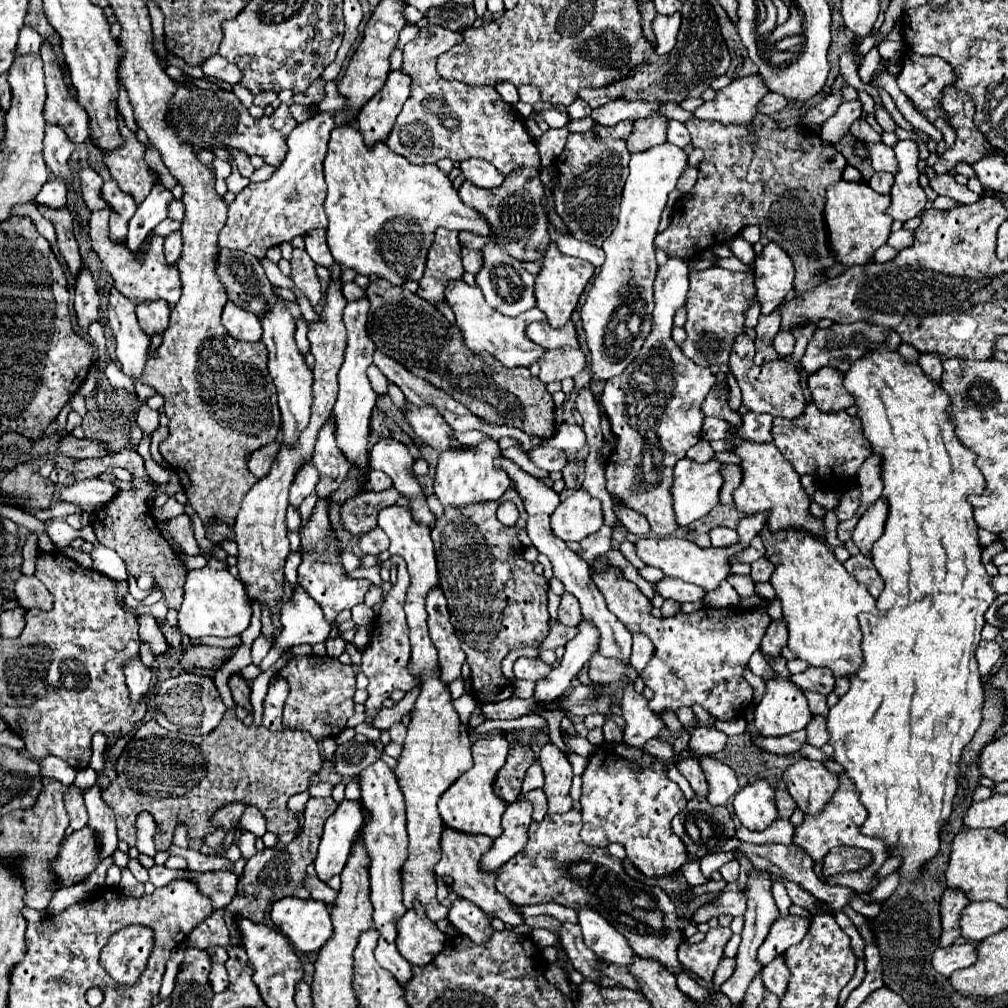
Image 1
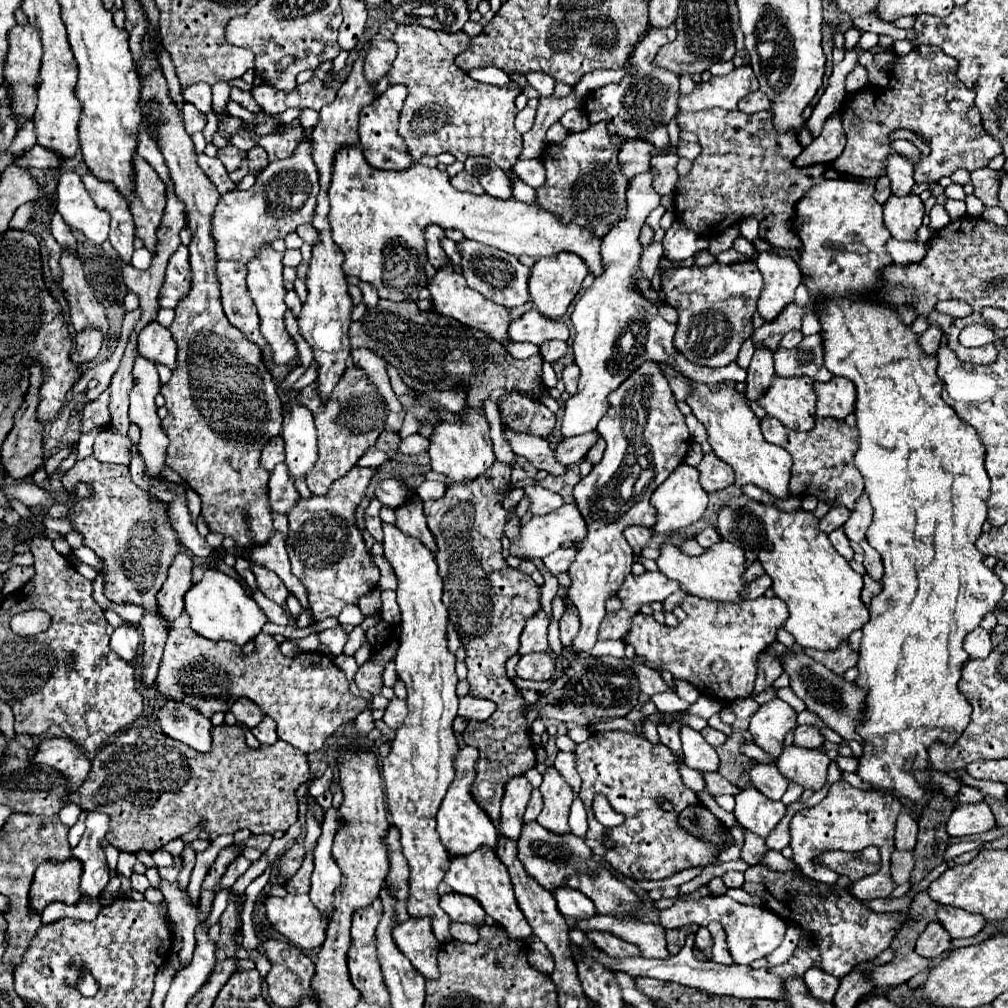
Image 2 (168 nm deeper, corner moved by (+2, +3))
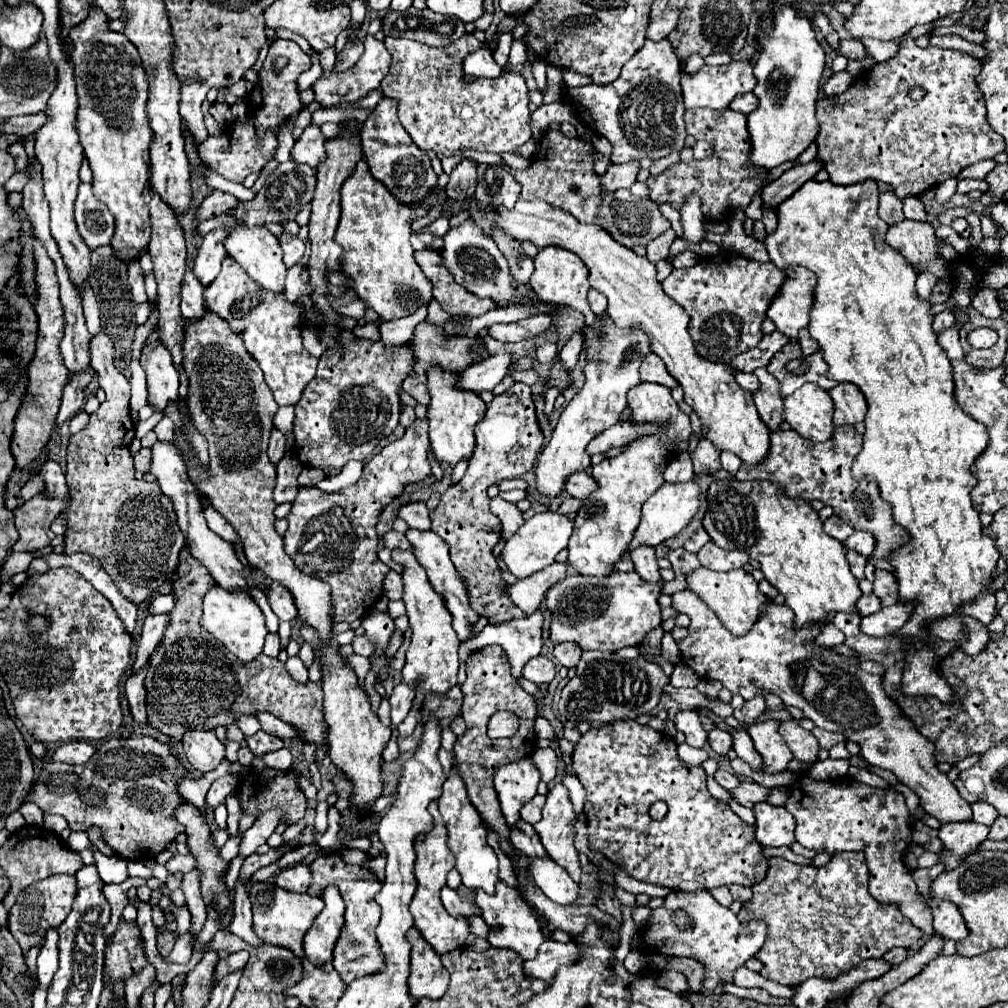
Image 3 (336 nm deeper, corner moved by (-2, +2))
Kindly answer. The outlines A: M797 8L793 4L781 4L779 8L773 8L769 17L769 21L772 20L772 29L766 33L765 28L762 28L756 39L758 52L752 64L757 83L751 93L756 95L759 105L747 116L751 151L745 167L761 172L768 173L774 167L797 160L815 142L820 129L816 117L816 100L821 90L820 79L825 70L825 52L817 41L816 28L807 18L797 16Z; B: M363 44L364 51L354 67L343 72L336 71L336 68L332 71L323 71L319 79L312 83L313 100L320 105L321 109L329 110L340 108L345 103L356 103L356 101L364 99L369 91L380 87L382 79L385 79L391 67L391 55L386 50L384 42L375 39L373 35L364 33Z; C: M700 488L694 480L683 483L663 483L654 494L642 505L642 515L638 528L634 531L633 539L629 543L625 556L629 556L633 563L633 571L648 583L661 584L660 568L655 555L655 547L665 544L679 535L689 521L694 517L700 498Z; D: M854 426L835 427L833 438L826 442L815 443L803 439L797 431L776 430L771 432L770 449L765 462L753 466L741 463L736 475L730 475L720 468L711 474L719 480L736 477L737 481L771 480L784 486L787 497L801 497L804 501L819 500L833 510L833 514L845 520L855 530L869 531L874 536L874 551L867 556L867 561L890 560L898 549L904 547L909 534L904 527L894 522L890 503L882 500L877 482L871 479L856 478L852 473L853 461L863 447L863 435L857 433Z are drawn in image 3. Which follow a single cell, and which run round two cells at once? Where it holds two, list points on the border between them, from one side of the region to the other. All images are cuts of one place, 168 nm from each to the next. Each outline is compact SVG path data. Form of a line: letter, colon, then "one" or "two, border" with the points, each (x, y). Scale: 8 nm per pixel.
A: one
B: one
C: two, border (654, 548), (645, 545), (637, 546), (629, 555)
D: one

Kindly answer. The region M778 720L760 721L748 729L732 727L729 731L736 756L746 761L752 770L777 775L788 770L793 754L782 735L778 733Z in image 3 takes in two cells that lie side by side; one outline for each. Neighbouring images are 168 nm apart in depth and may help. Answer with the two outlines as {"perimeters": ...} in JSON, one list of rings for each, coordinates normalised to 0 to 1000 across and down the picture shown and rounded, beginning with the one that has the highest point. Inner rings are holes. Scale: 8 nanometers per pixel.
{"perimeters":[[[[772,714],[754,715],[743,719],[741,727],[748,738],[748,742],[756,752],[756,766],[771,769],[782,764],[782,757],[787,748],[783,745],[776,729],[772,727]]],[[[726,721],[723,729],[725,729],[726,742],[730,745],[730,750],[736,753],[736,755],[740,755],[746,761],[746,764],[756,766],[756,752],[752,745],[750,745],[750,742],[748,742],[741,723]]]]}

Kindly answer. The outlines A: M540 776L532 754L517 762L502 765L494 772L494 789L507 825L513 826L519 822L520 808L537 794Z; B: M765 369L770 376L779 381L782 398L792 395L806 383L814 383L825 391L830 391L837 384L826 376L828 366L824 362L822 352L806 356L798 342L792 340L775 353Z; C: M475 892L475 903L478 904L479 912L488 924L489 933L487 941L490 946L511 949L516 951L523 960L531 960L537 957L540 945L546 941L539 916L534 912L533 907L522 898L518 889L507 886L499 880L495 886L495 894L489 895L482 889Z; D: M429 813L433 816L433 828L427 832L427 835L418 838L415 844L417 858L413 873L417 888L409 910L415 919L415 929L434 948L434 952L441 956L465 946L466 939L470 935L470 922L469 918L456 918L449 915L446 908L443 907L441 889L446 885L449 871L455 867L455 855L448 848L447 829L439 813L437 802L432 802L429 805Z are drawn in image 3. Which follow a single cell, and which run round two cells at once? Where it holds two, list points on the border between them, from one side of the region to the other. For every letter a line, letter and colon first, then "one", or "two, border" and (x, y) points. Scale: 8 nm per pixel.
A: one
B: one
C: one
D: one

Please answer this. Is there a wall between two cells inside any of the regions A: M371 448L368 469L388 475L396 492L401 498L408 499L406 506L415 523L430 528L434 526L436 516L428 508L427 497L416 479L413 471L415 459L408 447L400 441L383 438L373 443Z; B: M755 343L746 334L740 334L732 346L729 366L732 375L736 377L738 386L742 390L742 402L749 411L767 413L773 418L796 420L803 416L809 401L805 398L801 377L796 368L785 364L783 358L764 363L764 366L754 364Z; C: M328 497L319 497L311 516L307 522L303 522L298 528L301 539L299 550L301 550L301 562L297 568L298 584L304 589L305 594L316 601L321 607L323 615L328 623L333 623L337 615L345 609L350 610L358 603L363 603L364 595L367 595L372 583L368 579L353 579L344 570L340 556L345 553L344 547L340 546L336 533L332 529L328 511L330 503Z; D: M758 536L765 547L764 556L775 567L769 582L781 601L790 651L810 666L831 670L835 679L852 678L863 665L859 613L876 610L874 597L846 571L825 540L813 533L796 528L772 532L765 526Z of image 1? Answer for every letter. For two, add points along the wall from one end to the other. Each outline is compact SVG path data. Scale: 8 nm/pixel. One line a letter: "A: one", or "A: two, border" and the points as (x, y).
A: one
B: one
C: one
D: one

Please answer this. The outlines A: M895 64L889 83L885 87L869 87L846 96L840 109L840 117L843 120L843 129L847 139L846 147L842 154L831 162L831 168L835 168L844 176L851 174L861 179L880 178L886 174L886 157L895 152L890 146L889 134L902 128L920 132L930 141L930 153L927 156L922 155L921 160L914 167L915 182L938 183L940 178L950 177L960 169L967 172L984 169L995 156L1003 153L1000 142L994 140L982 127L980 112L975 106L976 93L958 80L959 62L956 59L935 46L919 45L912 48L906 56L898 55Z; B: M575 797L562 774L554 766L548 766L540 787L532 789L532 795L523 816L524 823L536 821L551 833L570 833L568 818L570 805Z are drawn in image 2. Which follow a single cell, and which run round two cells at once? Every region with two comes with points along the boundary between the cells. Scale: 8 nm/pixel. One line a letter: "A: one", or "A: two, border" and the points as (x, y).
A: one
B: two, border (539, 788), (542, 806), (535, 820)

